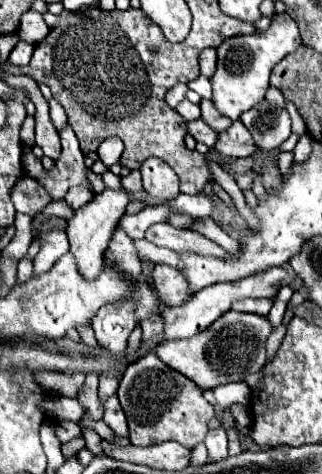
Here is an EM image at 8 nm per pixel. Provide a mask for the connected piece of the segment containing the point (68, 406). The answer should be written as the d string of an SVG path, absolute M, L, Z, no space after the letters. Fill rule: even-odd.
M50 398L48 402L44 402L44 412L54 418L54 420L72 420L72 422L78 422L84 414L86 414L86 408L78 402L78 398Z

